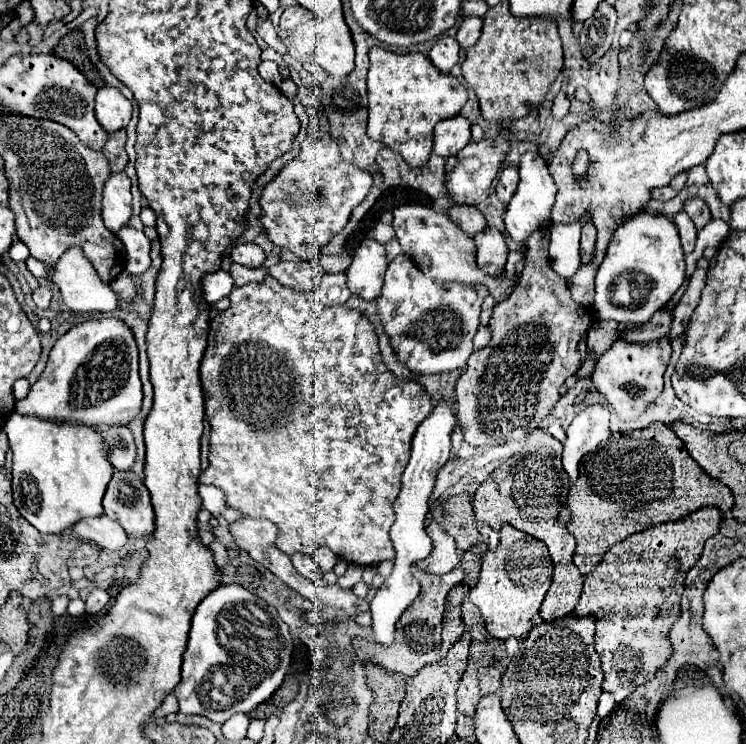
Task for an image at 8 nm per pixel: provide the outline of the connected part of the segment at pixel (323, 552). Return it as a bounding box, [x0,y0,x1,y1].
[313,548,337,572]

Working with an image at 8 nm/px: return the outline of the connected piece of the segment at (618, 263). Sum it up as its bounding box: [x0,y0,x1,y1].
[595,212,685,324]

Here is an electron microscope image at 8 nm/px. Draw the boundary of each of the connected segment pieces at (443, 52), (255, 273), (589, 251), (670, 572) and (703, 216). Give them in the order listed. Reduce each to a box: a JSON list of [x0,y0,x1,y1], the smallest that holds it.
[[429,36,461,72],[229,264,267,286],[581,222,597,264],[575,508,723,700],[685,198,711,230]]

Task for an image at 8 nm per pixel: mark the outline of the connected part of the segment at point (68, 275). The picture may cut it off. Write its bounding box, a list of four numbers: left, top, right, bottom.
[27,248,117,312]

